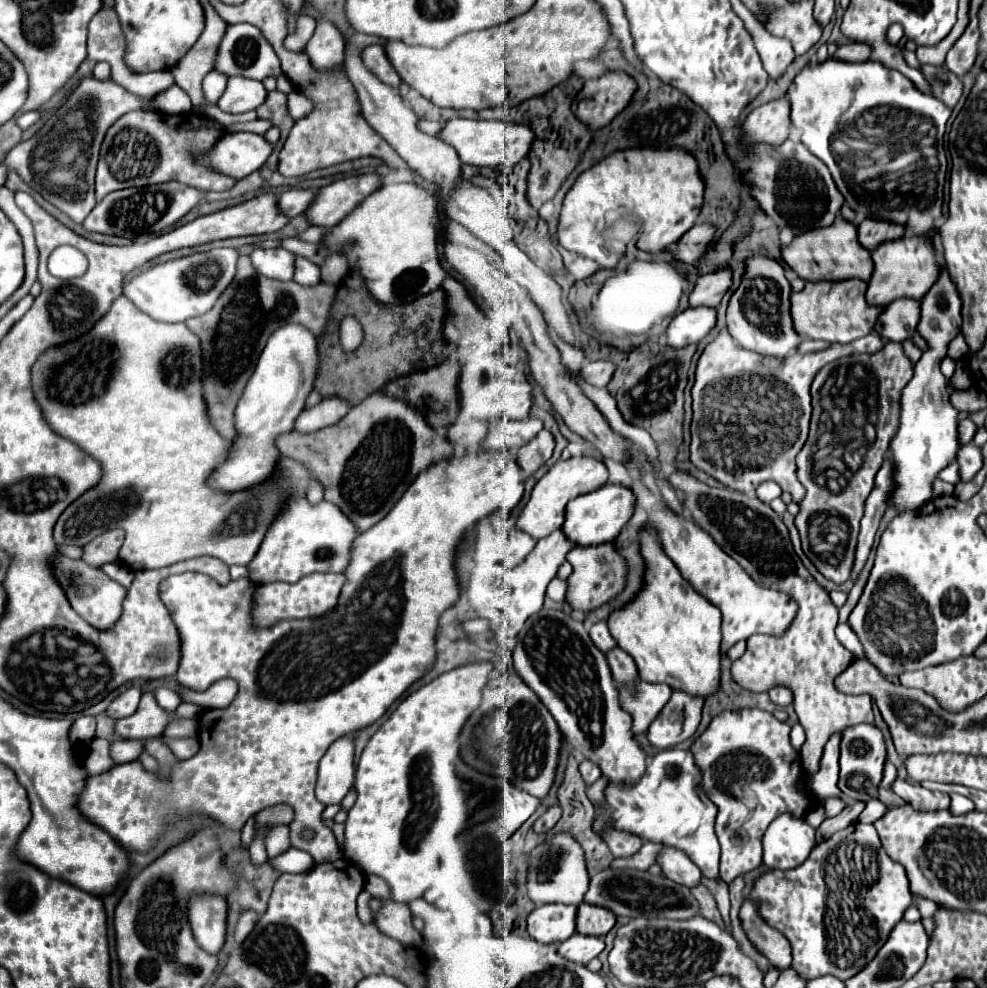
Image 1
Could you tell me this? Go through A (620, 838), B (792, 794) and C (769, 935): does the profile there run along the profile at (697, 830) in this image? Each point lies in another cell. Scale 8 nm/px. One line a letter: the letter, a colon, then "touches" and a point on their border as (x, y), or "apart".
A: touches (629, 834)
B: touches (714, 806)
C: apart

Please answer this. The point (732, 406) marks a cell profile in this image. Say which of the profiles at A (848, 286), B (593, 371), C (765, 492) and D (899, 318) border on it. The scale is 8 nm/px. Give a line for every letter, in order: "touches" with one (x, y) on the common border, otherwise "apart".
A: touches (853, 340)
B: apart
C: touches (766, 481)
D: touches (879, 335)

